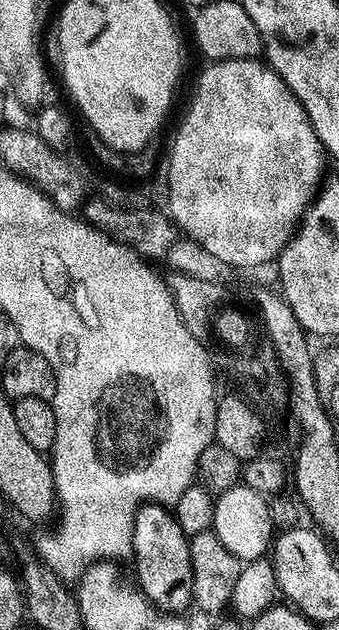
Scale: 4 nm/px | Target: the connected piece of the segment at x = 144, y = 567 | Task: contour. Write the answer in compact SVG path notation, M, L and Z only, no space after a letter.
M147 504L136 512L131 559L136 560L136 580L149 604L164 614L184 614L193 607L190 537L178 526L175 515L161 504Z

